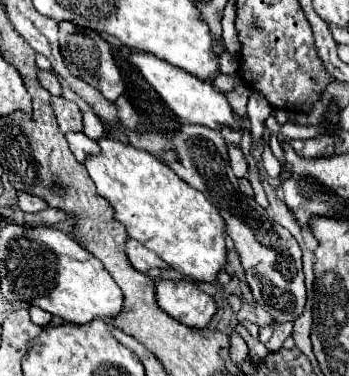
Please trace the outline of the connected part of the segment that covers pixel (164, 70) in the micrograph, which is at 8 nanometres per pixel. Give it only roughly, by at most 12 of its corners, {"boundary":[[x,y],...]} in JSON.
{"boundary":[[133,51],[169,109],[209,129],[241,129],[211,83]]}

